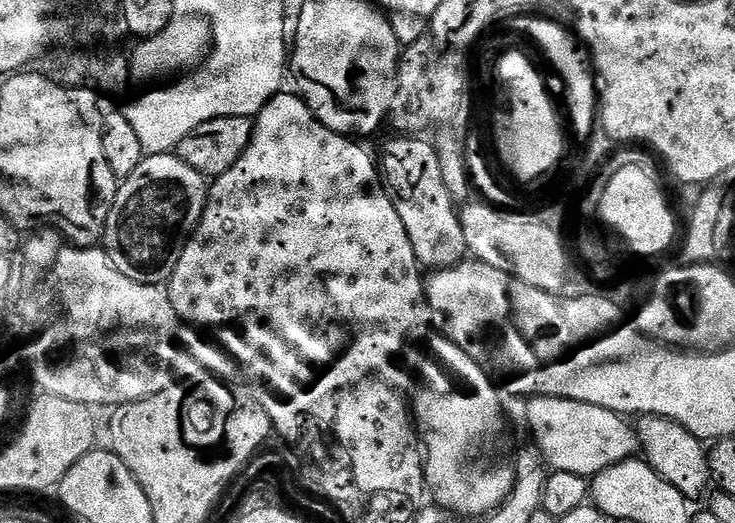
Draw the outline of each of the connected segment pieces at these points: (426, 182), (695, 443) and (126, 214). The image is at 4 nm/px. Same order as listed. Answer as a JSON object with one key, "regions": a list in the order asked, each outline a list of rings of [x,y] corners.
{"regions":[[[[396,138],[384,148],[382,179],[388,196],[410,234],[418,262],[428,270],[452,268],[469,255],[465,235],[462,234],[457,201],[453,200],[446,182],[442,182],[439,151],[431,148],[424,138]]],[[[660,416],[643,417],[638,424],[638,435],[643,459],[689,502],[696,502],[700,495],[703,497],[709,491],[708,484],[711,485],[713,479],[708,468],[708,452],[697,436],[690,434],[678,422],[664,420]]],[[[163,152],[157,156],[145,156],[143,162],[117,187],[114,206],[104,227],[102,247],[110,262],[126,278],[143,284],[160,284],[166,276],[164,260],[174,262],[182,254],[186,242],[195,232],[208,201],[209,181],[194,166],[186,166],[179,154]]]]}

